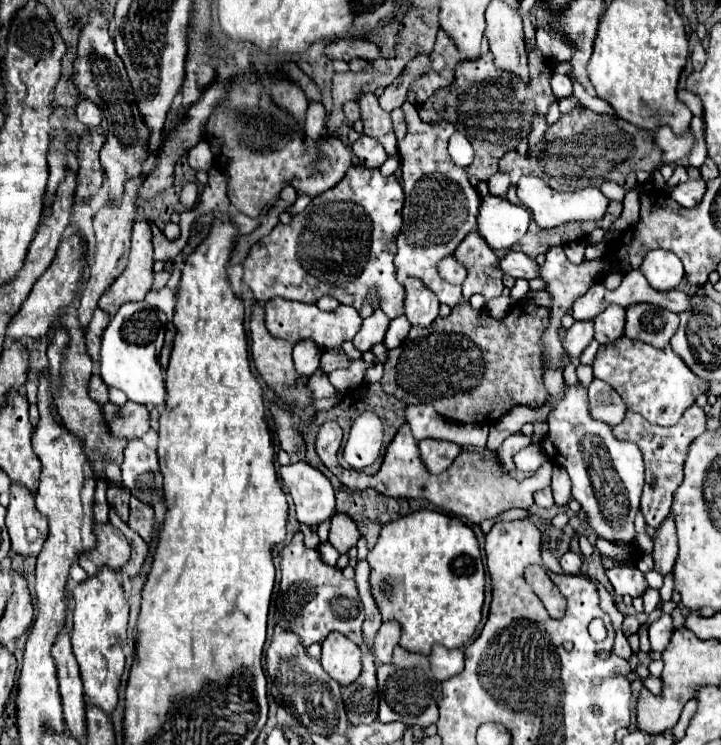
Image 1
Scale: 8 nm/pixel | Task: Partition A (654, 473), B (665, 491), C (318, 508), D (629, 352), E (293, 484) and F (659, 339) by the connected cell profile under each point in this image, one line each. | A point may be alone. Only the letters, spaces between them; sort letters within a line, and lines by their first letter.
A B
C E
D
F

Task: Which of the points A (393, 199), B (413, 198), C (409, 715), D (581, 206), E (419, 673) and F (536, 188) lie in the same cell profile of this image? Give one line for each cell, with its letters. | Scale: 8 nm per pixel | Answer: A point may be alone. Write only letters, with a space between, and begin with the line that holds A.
A
B
C E
D F

